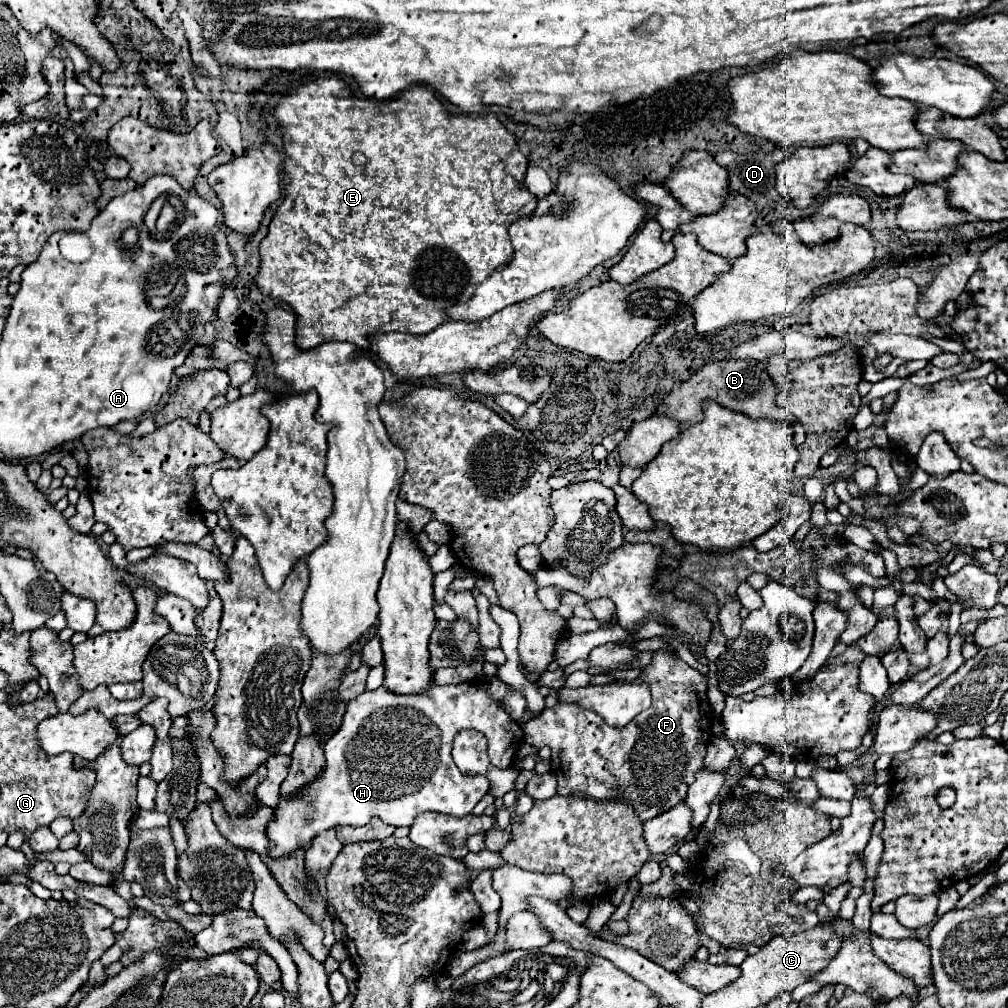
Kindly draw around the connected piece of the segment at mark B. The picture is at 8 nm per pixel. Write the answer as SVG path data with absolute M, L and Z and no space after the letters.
M721 360L713 364L705 364L701 370L697 370L687 382L677 384L673 392L665 398L665 414L673 416L685 426L691 426L699 420L703 420L703 402L715 400L717 404L747 414L753 420L759 418L775 418L775 406L777 406L777 388L771 380L771 376L765 370L763 362L755 360Z

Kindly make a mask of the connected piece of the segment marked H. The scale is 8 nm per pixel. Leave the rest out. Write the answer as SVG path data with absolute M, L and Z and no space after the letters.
M465 682L465 684L451 684L451 686L437 686L437 684L431 684L431 688L425 692L425 694L419 694L419 696L395 696L393 692L387 692L387 688L379 686L377 690L365 690L363 694L359 694L357 698L353 698L349 704L347 704L347 712L343 716L343 724L339 728L339 732L335 732L335 736L329 738L329 742L325 744L325 768L319 772L319 776L315 780L311 780L309 784L305 784L303 788L297 790L295 796L291 798L285 798L281 796L277 808L275 808L275 814L273 814L273 820L267 824L267 838L271 842L269 850L267 850L267 856L271 860L277 860L277 858L283 858L283 856L289 856L301 848L307 848L309 842L329 830L329 828L337 828L337 826L363 826L363 824L369 824L369 820L373 816L379 816L383 822L391 824L391 826L411 826L413 824L413 818L419 816L419 812L443 812L443 814L449 814L449 816L455 816L455 818L463 818L467 814L471 814L473 806L487 794L489 790L489 780L485 776L467 776L463 772L459 772L459 768L455 766L453 758L451 758L451 748L453 748L453 738L457 732L465 730L465 728L473 728L473 730L487 730L487 740L489 740L489 748L491 750L505 750L505 768L511 766L513 758L515 758L515 752L519 748L519 742L523 740L523 732L521 732L521 726L503 710L503 706L487 692L487 688L479 682Z

